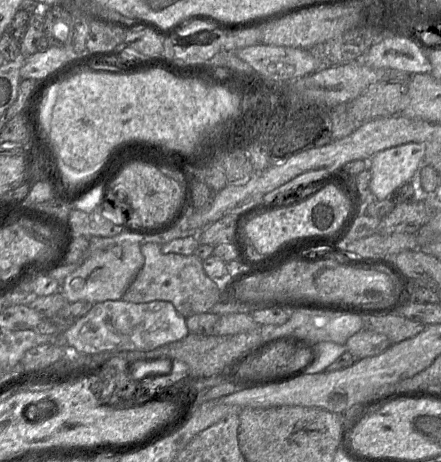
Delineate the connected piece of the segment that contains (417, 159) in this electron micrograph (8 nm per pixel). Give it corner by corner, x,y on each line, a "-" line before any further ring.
410,142
377,152
371,157
370,190
376,200
384,200
395,189
409,182
420,170
425,146

